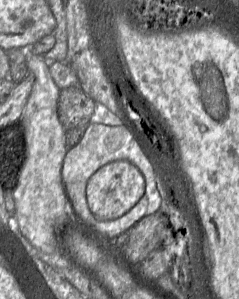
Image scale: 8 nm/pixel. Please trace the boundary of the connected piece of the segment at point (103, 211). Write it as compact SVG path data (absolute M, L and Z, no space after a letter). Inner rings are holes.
M116 160L100 167L88 180L86 200L97 220L110 221L122 217L145 196L145 179L140 170L127 160Z

